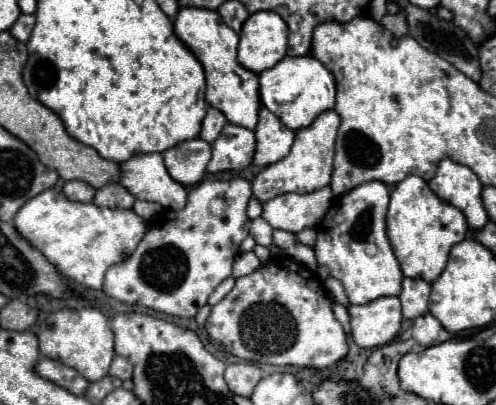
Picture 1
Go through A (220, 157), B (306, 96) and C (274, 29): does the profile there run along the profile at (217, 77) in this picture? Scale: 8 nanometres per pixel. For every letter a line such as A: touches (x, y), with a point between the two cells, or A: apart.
A: touches (241, 126)
B: touches (258, 90)
C: touches (238, 60)

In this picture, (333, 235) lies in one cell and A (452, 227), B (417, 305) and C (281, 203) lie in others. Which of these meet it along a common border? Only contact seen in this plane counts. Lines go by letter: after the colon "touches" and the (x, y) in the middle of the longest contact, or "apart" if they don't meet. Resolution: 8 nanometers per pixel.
A: touches (388, 236)
B: touches (401, 286)
C: touches (326, 212)

